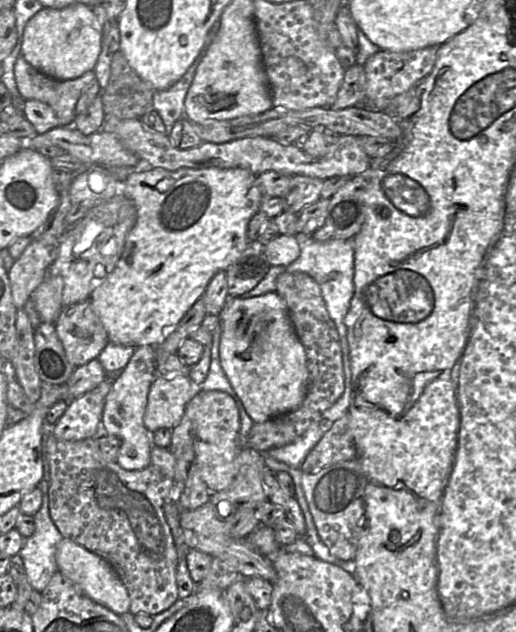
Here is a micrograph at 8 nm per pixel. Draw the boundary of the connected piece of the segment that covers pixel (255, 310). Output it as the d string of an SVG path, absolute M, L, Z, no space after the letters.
M276 292L250 298L229 297L219 318L220 364L253 422L263 423L299 408L308 389L307 359L305 348L290 320L286 302Z

